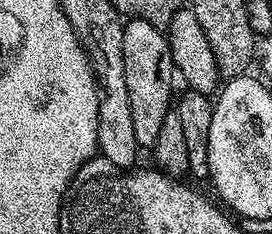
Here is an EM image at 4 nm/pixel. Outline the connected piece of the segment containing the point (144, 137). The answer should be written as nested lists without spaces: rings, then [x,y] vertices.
[[[130,18],[123,28],[123,72],[126,73],[127,93],[131,104],[132,127],[141,148],[153,148],[162,131],[164,118],[174,101],[175,67],[166,31],[147,20]]]

